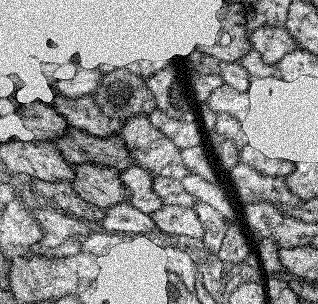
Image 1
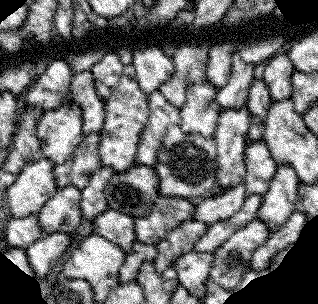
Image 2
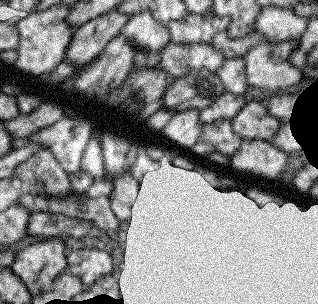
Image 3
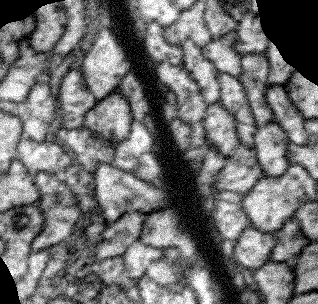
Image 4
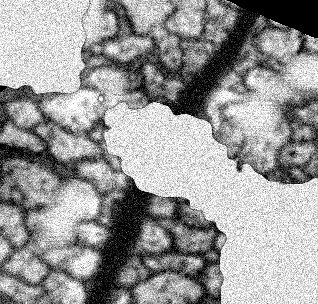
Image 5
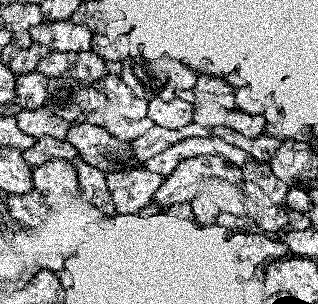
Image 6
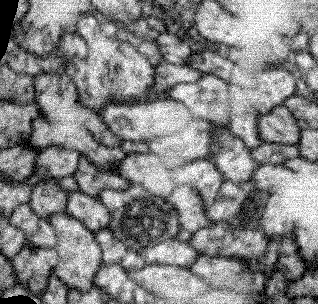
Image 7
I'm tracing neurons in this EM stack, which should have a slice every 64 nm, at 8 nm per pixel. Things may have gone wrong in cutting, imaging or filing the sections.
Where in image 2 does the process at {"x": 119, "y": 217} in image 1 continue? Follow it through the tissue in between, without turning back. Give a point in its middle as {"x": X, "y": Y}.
{"x": 50, "y": 88}

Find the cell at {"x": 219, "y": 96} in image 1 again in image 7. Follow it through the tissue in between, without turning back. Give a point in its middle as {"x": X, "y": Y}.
{"x": 91, "y": 179}

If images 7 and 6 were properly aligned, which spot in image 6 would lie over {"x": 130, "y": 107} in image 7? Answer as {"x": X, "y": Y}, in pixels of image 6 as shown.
{"x": 206, "y": 157}

